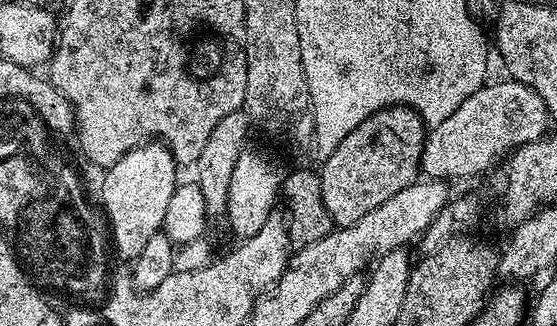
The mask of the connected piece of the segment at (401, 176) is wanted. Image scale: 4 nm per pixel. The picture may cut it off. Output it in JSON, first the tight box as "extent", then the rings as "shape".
{"extent":[318,106,424,228],"shape":[[[386,106],[357,124],[335,151],[322,159],[323,170],[318,171],[321,200],[325,200],[332,223],[339,228],[357,224],[361,216],[397,196],[401,188],[413,185],[421,174],[424,137],[422,118],[408,106]]]}

